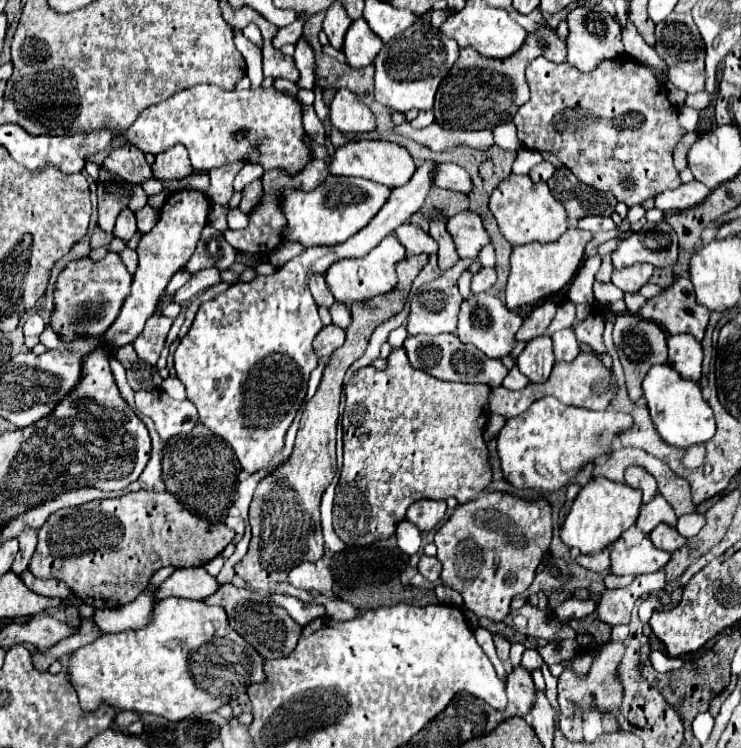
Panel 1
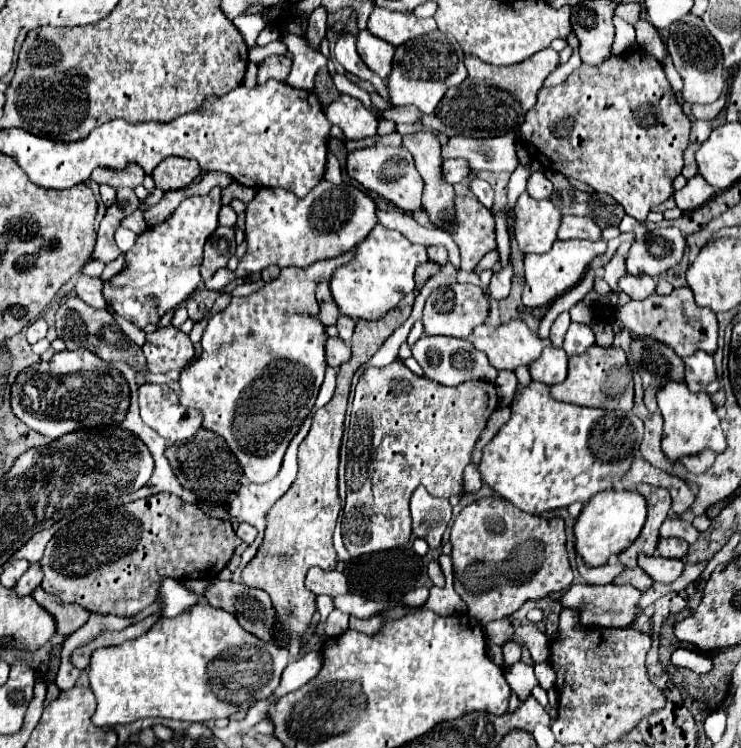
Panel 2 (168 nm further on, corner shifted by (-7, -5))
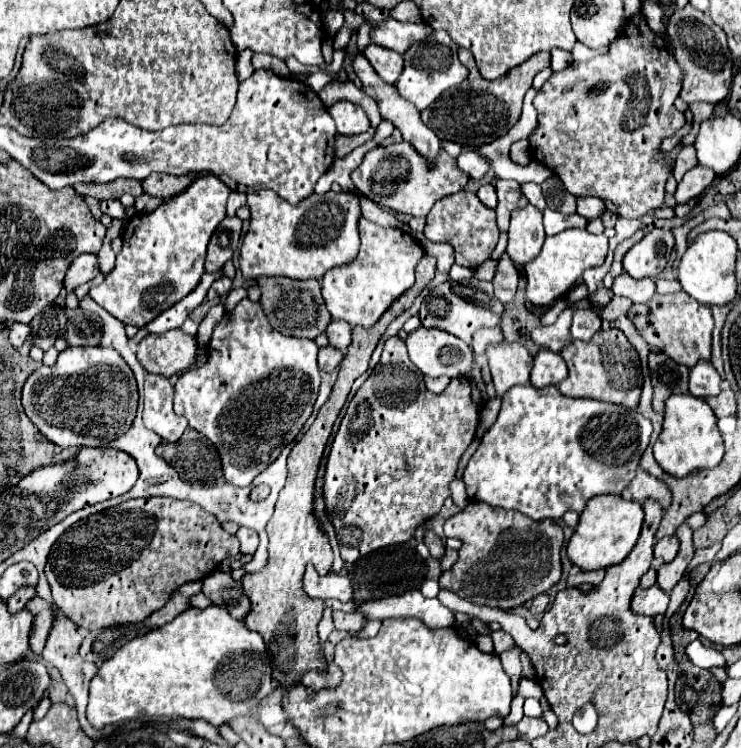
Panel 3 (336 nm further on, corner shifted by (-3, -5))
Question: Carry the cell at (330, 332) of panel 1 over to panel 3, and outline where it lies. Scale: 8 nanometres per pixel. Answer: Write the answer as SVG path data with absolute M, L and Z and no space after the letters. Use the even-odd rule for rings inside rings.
M331 345L319 349L319 369L325 373L331 373L341 363L341 359L343 359L343 351L333 349Z

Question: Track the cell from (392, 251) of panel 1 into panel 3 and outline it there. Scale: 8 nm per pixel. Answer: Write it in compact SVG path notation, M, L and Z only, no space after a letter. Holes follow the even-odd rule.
M363 217L359 219L359 237L361 237L359 255L351 263L339 265L325 273L323 299L333 319L343 319L351 327L355 325L371 327L399 295L413 287L415 265L421 261L425 253L421 243L413 235L401 229L379 227Z

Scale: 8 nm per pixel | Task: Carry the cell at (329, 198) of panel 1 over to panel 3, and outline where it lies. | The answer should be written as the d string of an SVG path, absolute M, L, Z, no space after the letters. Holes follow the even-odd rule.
M261 189L257 193L247 195L247 205L251 209L251 221L249 221L249 231L243 237L241 257L239 257L241 273L247 279L259 279L267 275L291 277L291 279L321 279L327 273L327 269L349 263L359 251L357 225L361 217L361 205L359 205L359 197L353 193L345 193L345 191L341 193L327 191L325 195L311 193L311 197L303 199L299 205L289 205L275 191Z

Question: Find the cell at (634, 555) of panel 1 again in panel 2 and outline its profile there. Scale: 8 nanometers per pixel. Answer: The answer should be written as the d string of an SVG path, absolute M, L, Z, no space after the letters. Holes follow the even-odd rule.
M639 555L639 567L647 571L653 581L659 583L673 583L677 577L681 577L685 565L681 559L663 559L663 557L647 557Z

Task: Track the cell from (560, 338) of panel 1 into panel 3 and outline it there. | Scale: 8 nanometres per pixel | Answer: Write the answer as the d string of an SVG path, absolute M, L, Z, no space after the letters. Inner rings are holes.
M583 309L583 311L573 313L573 321L571 321L571 329L569 329L571 339L589 341L599 329L601 329L601 321L591 309Z

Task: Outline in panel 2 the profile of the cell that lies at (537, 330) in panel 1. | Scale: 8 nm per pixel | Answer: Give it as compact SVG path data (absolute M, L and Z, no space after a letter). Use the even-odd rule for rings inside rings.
M561 313L561 315L555 319L555 323L553 323L553 327L551 327L551 335L549 335L549 339L551 339L551 343L553 343L555 347L561 347L567 327L569 327L569 313Z

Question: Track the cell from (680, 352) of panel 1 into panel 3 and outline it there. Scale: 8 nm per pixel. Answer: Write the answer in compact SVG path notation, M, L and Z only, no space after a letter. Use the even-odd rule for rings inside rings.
M699 361L689 371L689 393L695 397L711 397L721 391L721 377L709 361Z

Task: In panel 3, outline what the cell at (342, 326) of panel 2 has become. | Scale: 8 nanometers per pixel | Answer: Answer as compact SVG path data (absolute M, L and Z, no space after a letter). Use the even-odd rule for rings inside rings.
M331 321L325 333L329 337L329 343L341 351L345 351L351 343L351 325L347 325L347 321Z

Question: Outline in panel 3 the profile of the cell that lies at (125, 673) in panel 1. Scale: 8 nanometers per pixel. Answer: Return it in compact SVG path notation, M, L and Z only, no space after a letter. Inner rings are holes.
M209 605L207 609L187 609L181 615L177 615L171 623L151 629L145 635L139 635L131 641L127 641L111 659L103 661L103 665L99 667L97 675L91 679L91 689L89 689L89 705L87 705L87 719L95 729L103 729L105 725L111 723L119 723L119 721L131 721L131 719L157 719L157 717L177 717L177 719L205 719L211 725L219 727L223 723L229 723L231 719L239 717L239 715L247 715L255 705L259 705L259 701L271 693L271 663L267 661L267 647L263 643L263 639L259 637L259 633L249 631L241 621L235 621L227 609L219 609L215 605Z

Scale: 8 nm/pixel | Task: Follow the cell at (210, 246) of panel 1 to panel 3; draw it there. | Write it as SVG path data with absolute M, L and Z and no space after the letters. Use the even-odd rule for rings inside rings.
M225 217L219 227L213 231L207 247L207 261L205 271L215 271L229 261L239 245L241 237L241 219L239 217Z

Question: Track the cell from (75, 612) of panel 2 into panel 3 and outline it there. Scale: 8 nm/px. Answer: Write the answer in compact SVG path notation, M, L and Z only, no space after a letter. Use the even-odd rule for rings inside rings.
M33 597L25 607L33 613L33 631L31 631L31 641L29 641L31 651L41 653L55 623L55 609L51 603L43 601L41 597Z

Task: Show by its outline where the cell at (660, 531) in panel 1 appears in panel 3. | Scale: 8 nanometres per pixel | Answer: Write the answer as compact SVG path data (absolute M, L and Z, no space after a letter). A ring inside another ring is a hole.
M673 535L673 537L663 537L661 541L655 543L655 559L663 561L663 563L669 563L675 559L679 551L679 539Z

